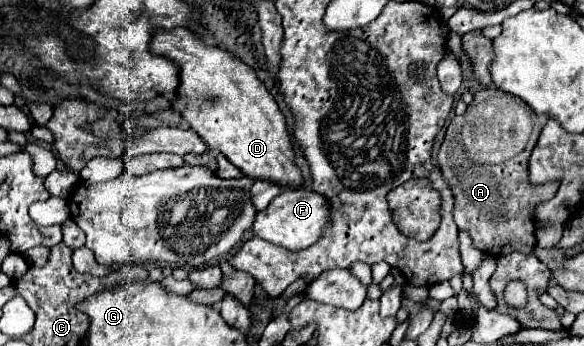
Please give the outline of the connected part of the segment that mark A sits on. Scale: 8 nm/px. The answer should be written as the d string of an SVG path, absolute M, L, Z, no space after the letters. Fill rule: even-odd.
M484 88L474 94L472 104L460 118L462 124L454 122L448 124L444 142L438 150L438 166L454 194L454 222L458 224L458 228L470 234L474 246L480 248L482 252L492 256L498 256L502 252L502 256L506 256L510 252L520 250L524 254L534 254L554 272L554 268L562 266L566 254L562 248L546 250L536 246L532 228L534 220L530 218L530 214L540 200L554 196L556 184L544 184L532 188L528 184L528 156L540 136L540 130L544 128L550 116L548 114L534 116L530 106L518 100L516 96L504 94L498 88ZM506 116L510 116L512 124L500 122L506 120ZM522 144L526 144L524 152ZM476 150L520 150L520 152L518 156L514 156L514 160L494 164L486 162L486 158Z

